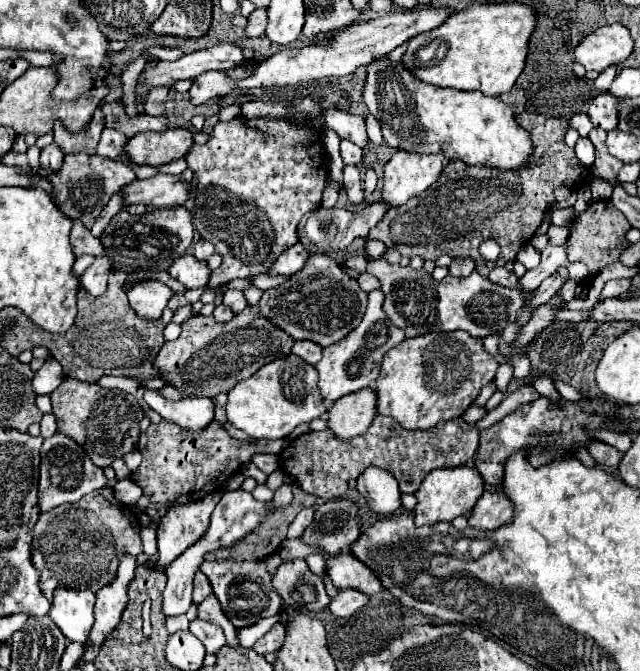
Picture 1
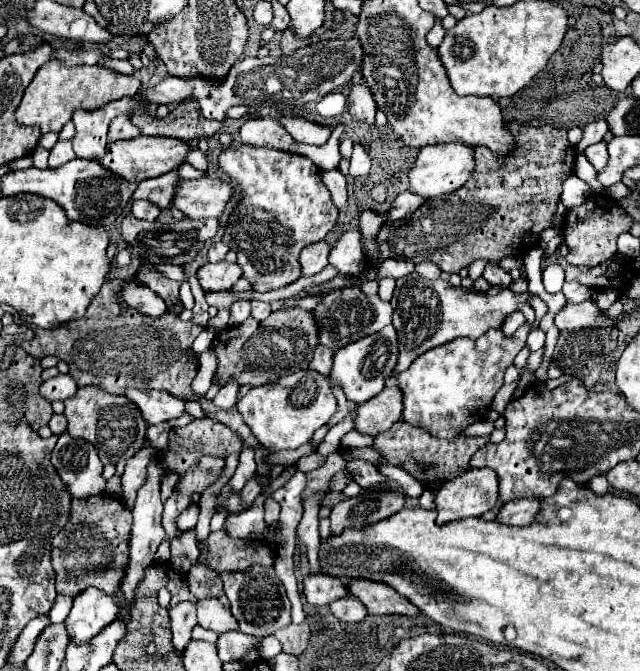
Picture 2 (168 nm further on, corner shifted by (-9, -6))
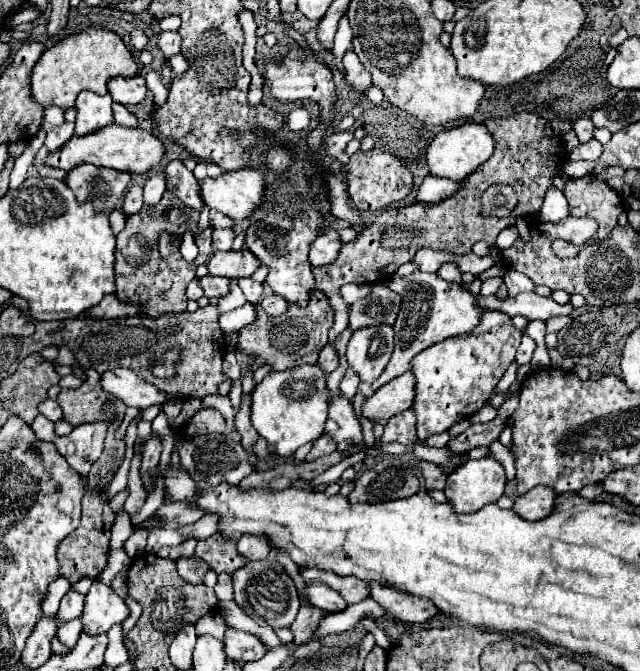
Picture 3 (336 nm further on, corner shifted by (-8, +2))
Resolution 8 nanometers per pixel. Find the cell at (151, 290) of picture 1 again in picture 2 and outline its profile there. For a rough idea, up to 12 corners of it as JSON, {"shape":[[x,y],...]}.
{"shape":[[125,282],[123,306],[161,318],[167,304],[151,288]]}

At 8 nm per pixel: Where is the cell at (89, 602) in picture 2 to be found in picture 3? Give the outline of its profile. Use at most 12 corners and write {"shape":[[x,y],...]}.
{"shape":[[94,580],[86,594],[86,634],[108,632],[130,616],[124,600]]}

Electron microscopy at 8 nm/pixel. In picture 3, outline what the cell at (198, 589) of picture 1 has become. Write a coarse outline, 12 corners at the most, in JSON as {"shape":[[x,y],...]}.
{"shape":[[198,558],[176,560],[178,574],[200,584],[208,564]]}

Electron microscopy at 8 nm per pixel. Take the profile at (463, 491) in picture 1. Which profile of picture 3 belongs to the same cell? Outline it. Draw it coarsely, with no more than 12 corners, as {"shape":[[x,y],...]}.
{"shape":[[484,456],[456,468],[444,494],[456,512],[498,502],[502,464]]}

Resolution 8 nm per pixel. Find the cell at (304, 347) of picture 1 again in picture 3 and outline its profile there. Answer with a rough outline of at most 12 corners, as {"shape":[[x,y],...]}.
{"shape":[[330,344],[320,352],[318,366],[326,374],[338,368],[338,354]]}

